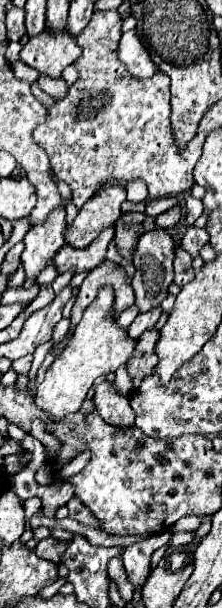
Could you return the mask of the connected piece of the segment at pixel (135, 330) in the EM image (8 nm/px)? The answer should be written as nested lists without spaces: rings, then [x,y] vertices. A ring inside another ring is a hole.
[[[158,305],[158,307],[152,307],[150,311],[140,313],[140,315],[134,319],[134,323],[128,327],[130,337],[132,337],[132,339],[138,339],[138,337],[140,337],[140,335],[142,335],[146,329],[154,327],[154,325],[156,325],[156,321],[160,319],[160,313],[162,313],[160,305]]]

